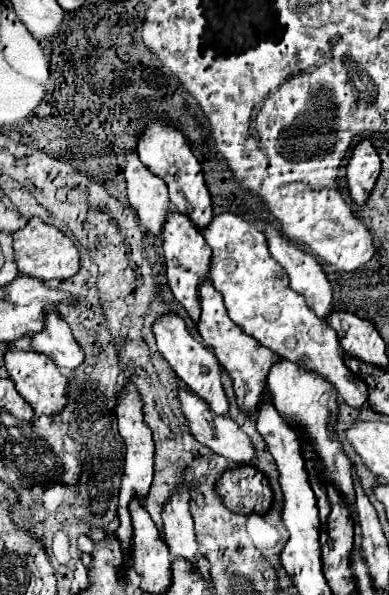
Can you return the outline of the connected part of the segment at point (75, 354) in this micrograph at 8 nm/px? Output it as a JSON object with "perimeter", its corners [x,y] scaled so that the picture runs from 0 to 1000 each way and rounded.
{"perimeter":[[[136,521],[121,524],[111,558],[80,561],[80,582],[90,592],[126,598],[152,618],[188,622],[213,608],[208,582],[188,571],[172,541],[162,541]]]}

